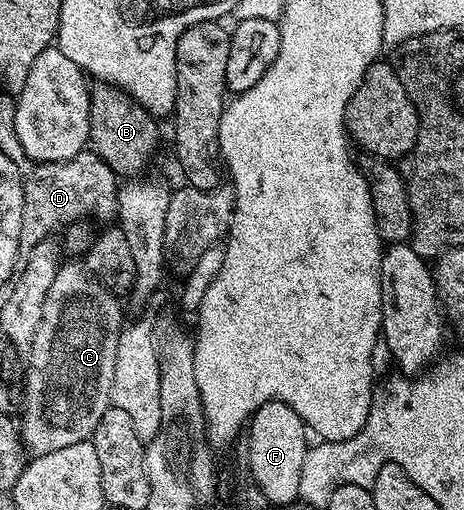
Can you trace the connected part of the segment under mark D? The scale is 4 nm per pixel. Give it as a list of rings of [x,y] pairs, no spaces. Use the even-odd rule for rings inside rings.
[[[94,151],[78,153],[68,161],[44,161],[30,166],[30,175],[24,176],[24,213],[21,215],[19,239],[20,254],[33,251],[37,244],[58,234],[74,221],[107,221],[119,211],[117,174]]]

